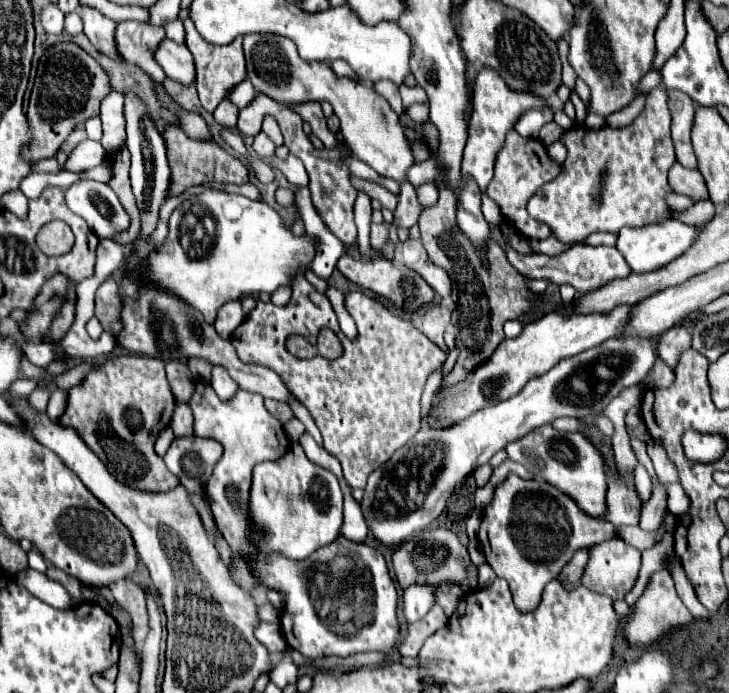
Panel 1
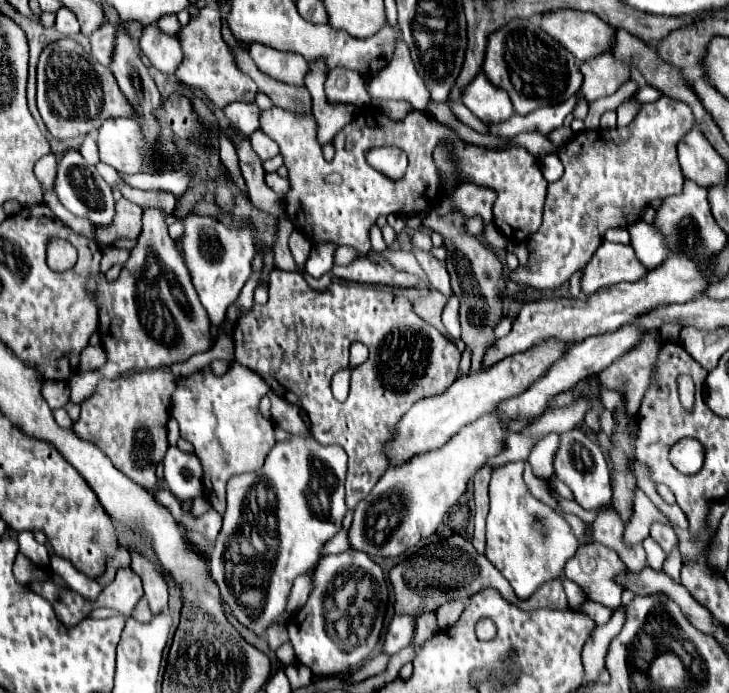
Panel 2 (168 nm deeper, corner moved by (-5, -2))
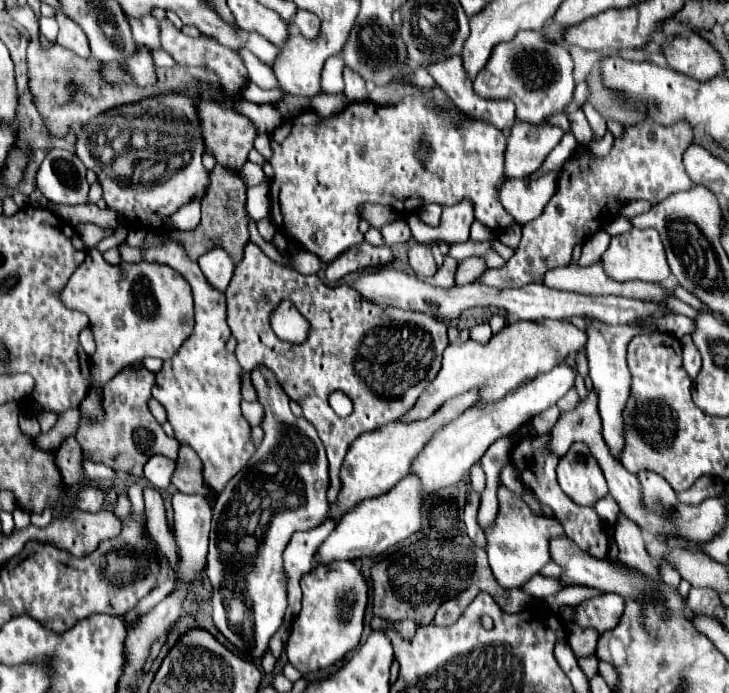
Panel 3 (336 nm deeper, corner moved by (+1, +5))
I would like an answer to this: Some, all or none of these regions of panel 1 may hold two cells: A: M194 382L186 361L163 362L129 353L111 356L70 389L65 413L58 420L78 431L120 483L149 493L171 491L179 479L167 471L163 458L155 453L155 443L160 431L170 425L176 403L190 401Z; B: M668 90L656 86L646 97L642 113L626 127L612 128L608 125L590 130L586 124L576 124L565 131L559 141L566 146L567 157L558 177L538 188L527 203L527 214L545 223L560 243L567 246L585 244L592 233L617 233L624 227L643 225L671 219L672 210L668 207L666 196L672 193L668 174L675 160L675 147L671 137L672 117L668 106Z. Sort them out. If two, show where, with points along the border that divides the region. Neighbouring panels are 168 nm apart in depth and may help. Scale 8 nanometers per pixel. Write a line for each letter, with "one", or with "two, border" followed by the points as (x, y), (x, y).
A: two, border (165, 362), (164, 371), (167, 383), (177, 402)
B: one

